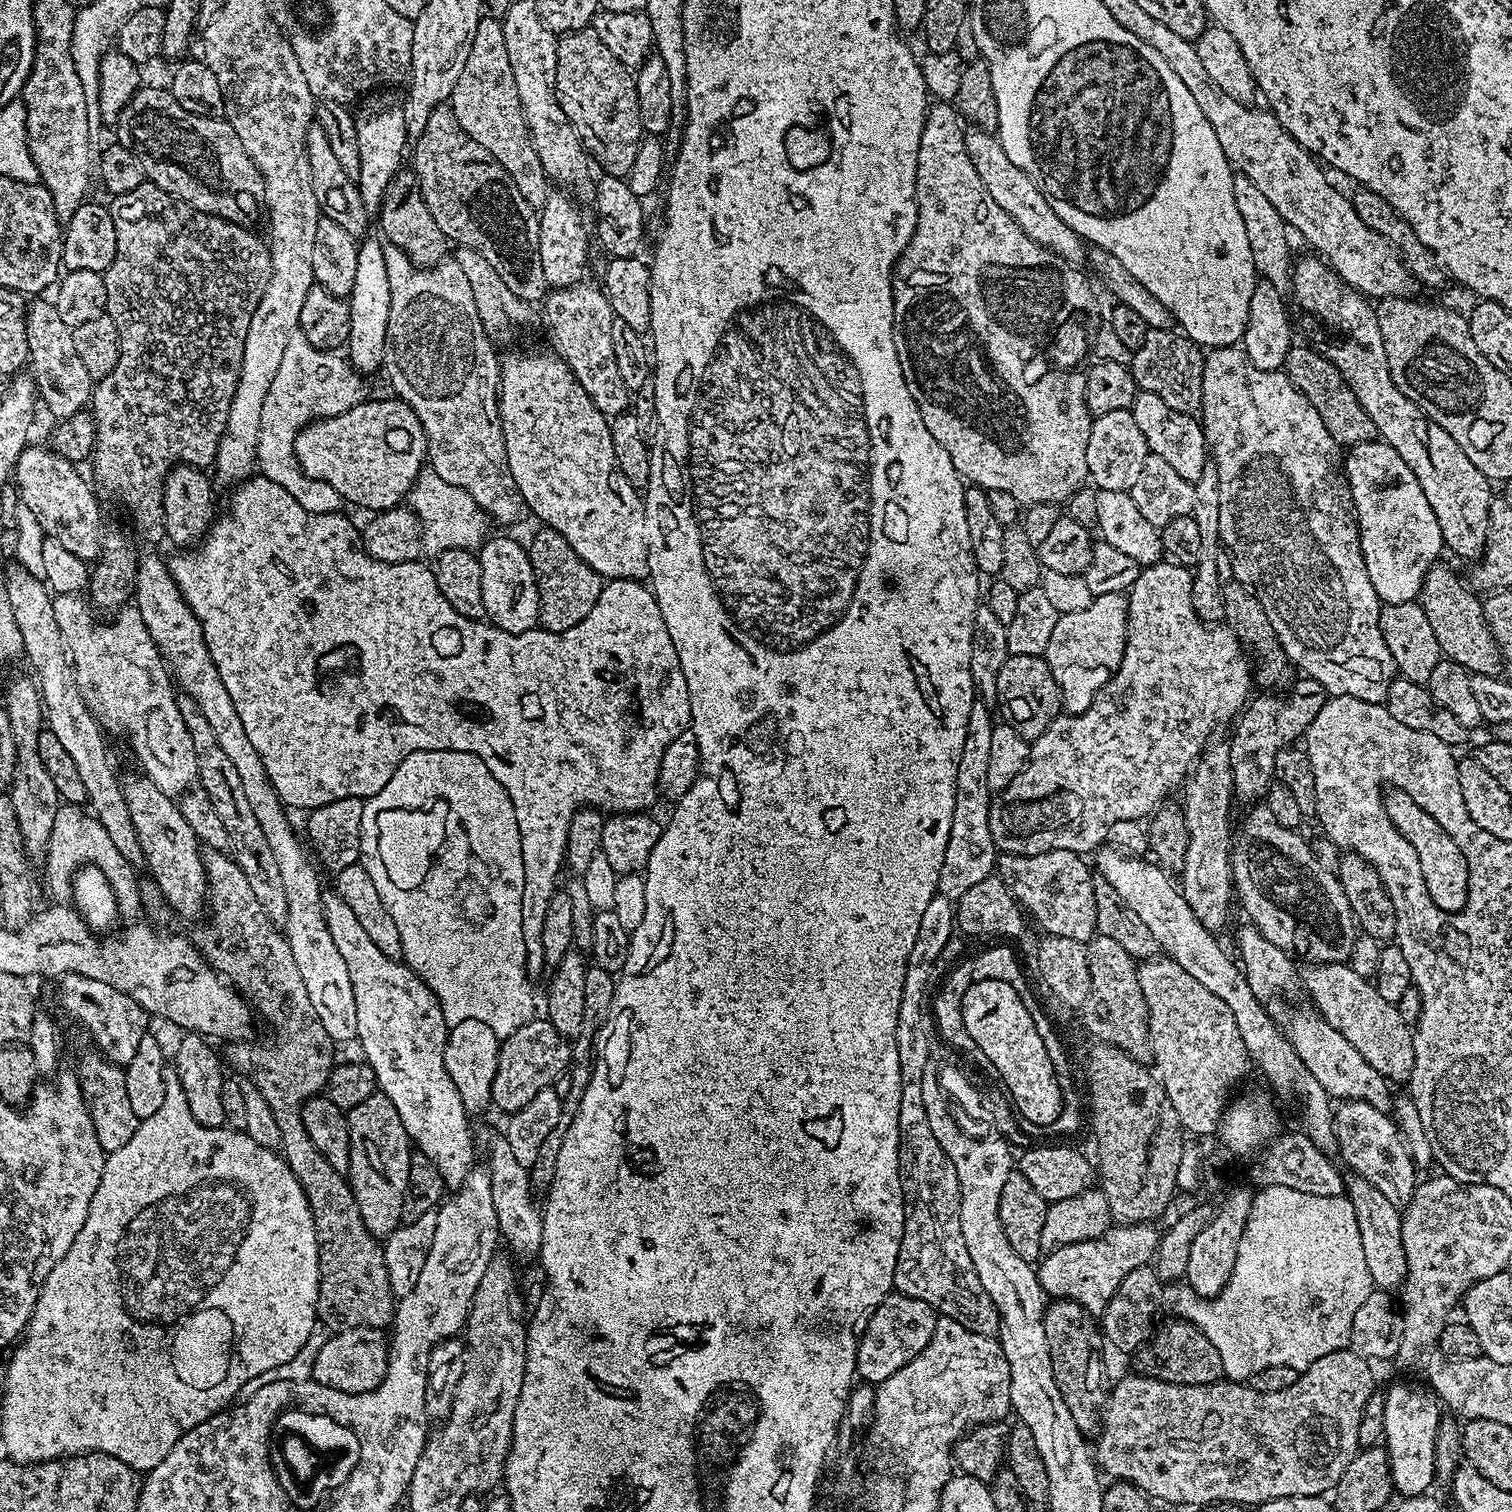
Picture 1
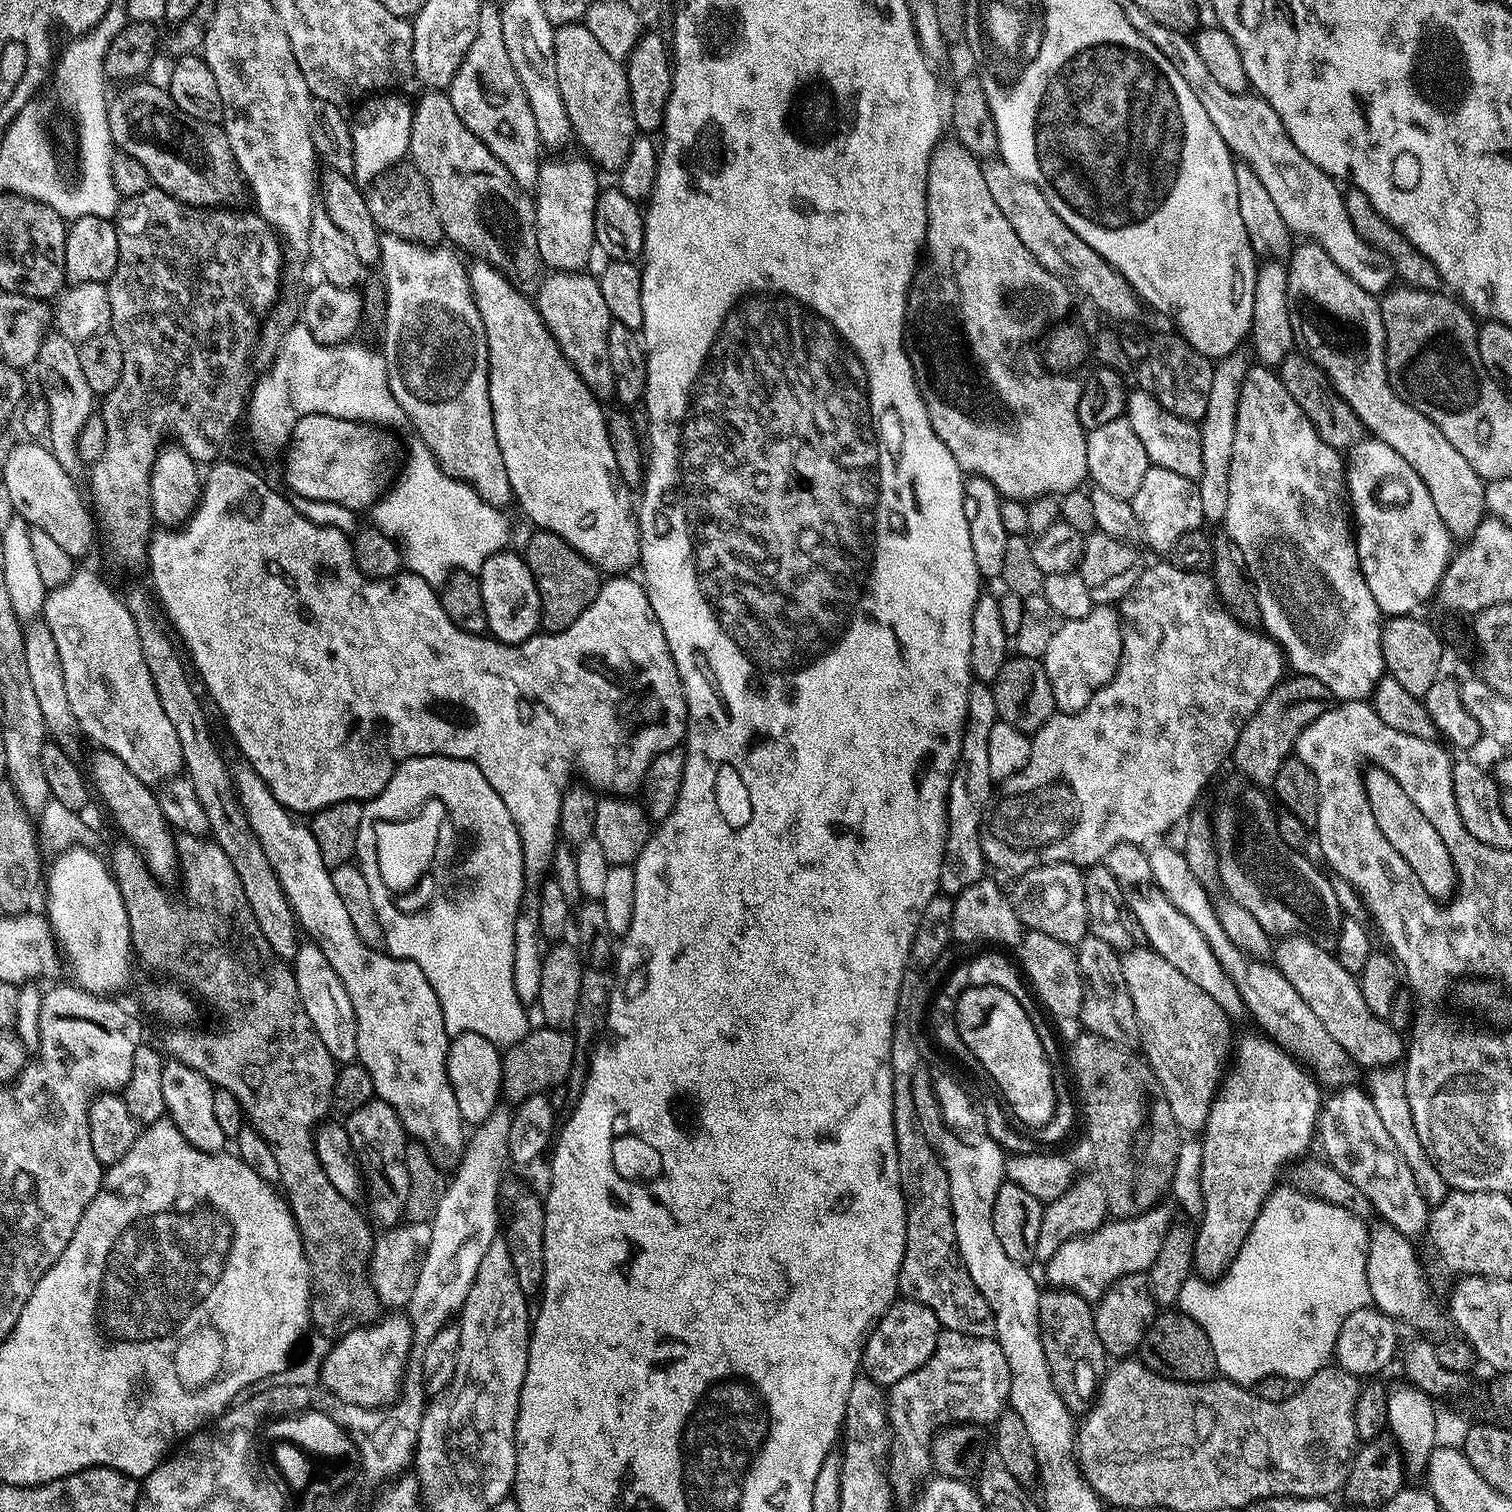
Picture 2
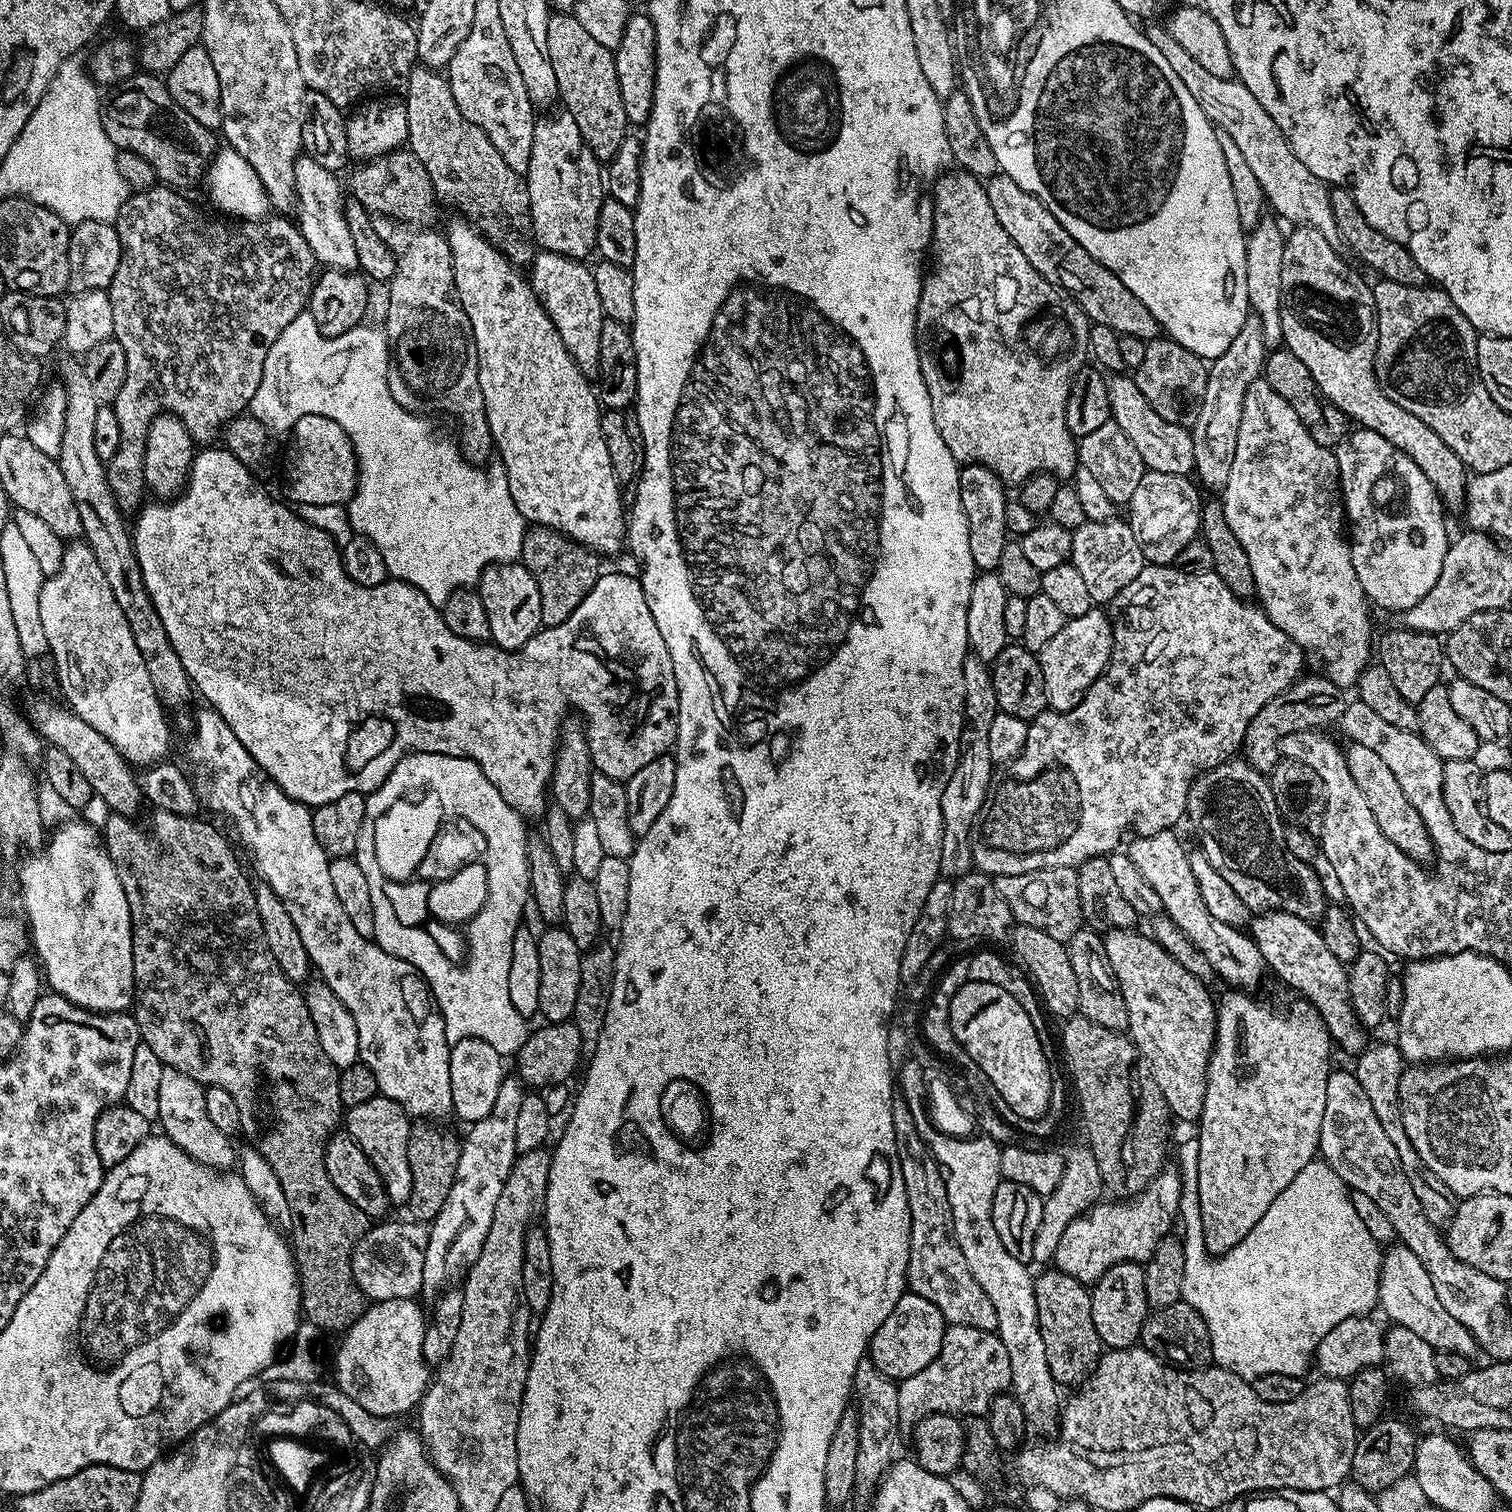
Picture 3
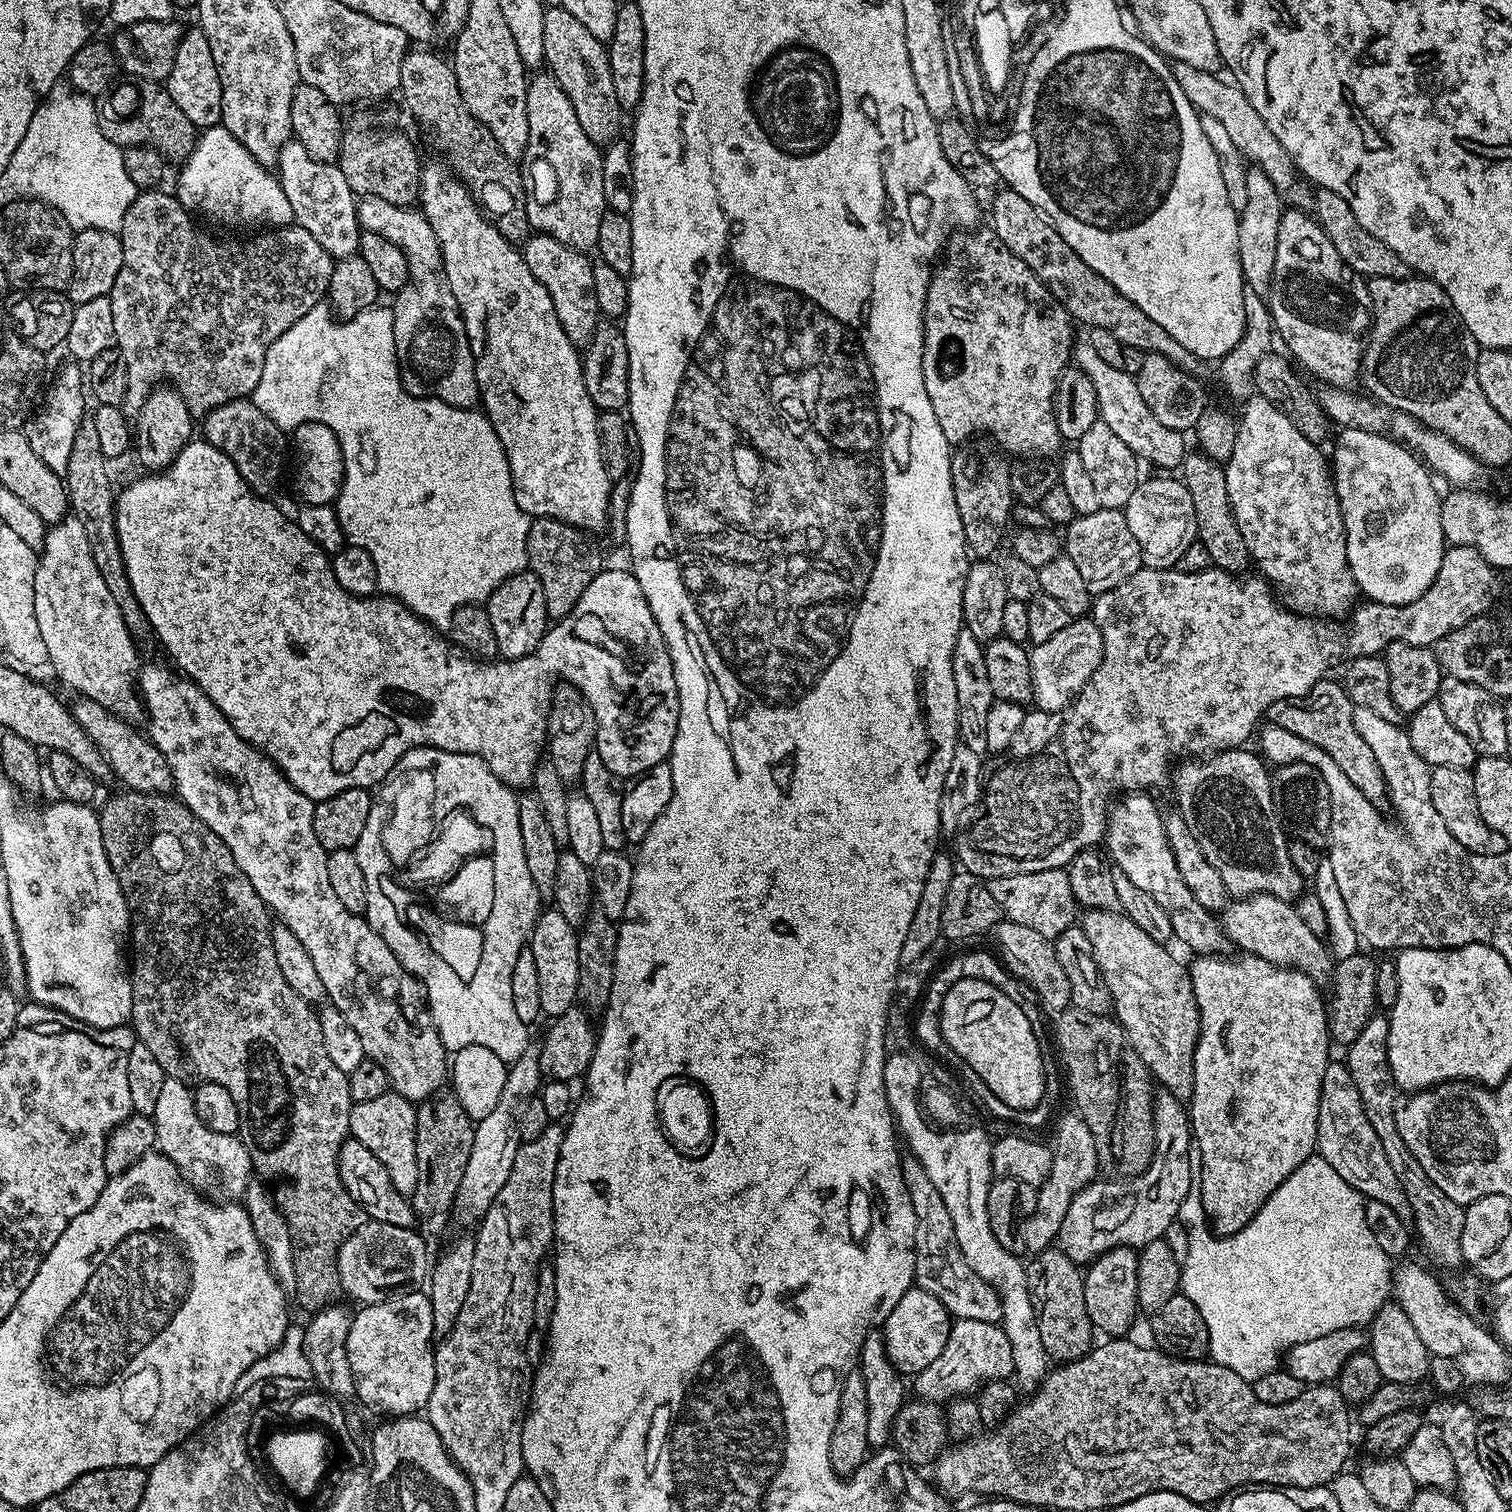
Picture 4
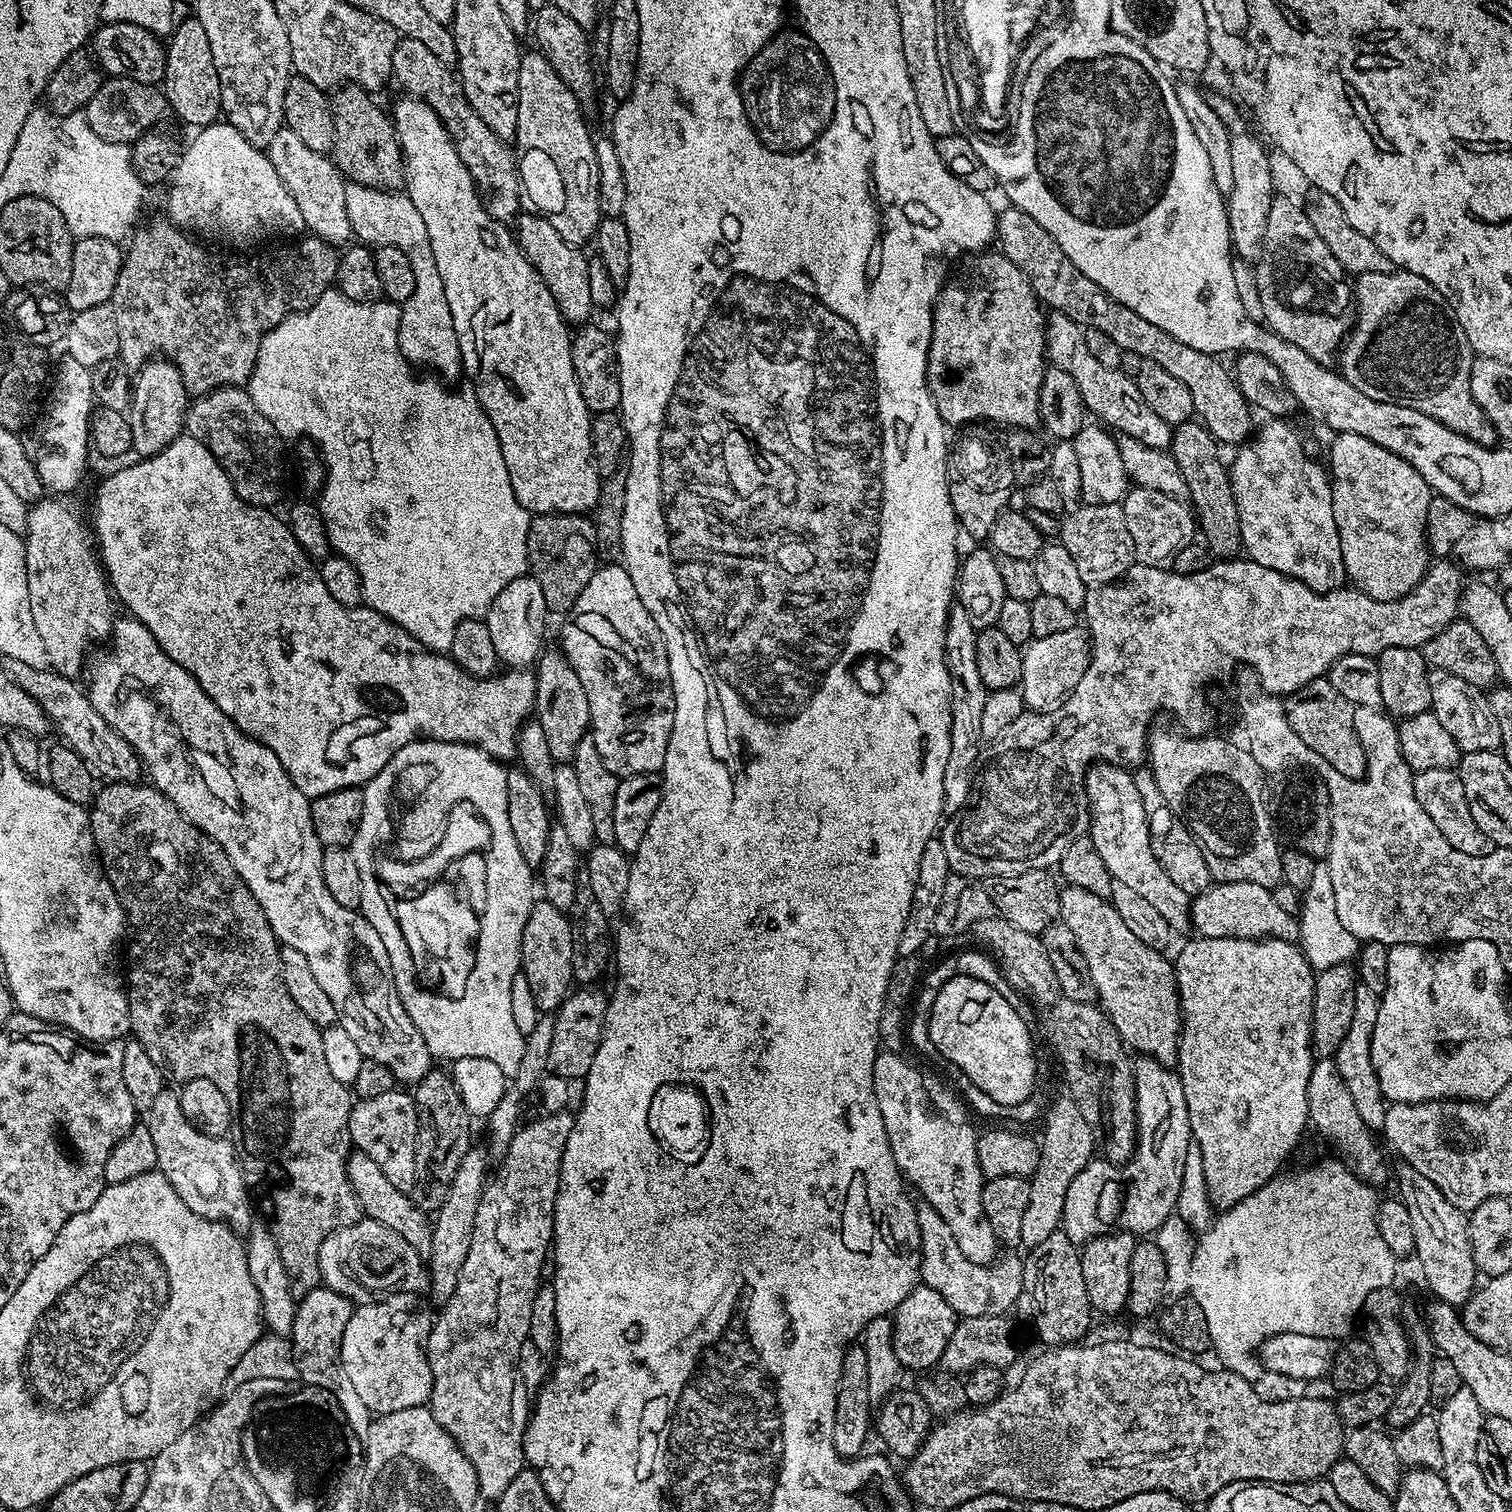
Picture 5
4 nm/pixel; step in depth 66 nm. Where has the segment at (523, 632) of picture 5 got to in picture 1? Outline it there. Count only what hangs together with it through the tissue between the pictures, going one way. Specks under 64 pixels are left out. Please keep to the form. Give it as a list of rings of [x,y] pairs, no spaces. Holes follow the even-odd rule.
[[[489,535],[478,549],[482,566],[482,602],[487,619],[510,634],[522,634],[540,623],[540,599],[528,549],[512,536]]]

